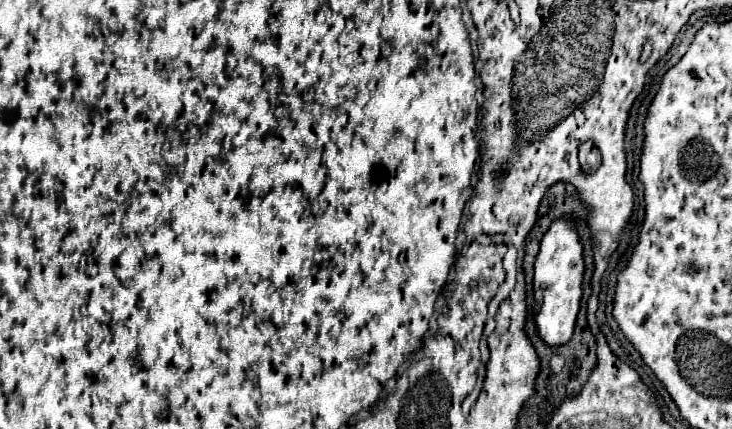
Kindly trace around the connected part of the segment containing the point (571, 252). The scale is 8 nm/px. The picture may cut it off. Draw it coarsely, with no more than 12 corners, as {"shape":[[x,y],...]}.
{"shape":[[552,222],[534,262],[536,326],[550,346],[574,334],[584,246]]}

